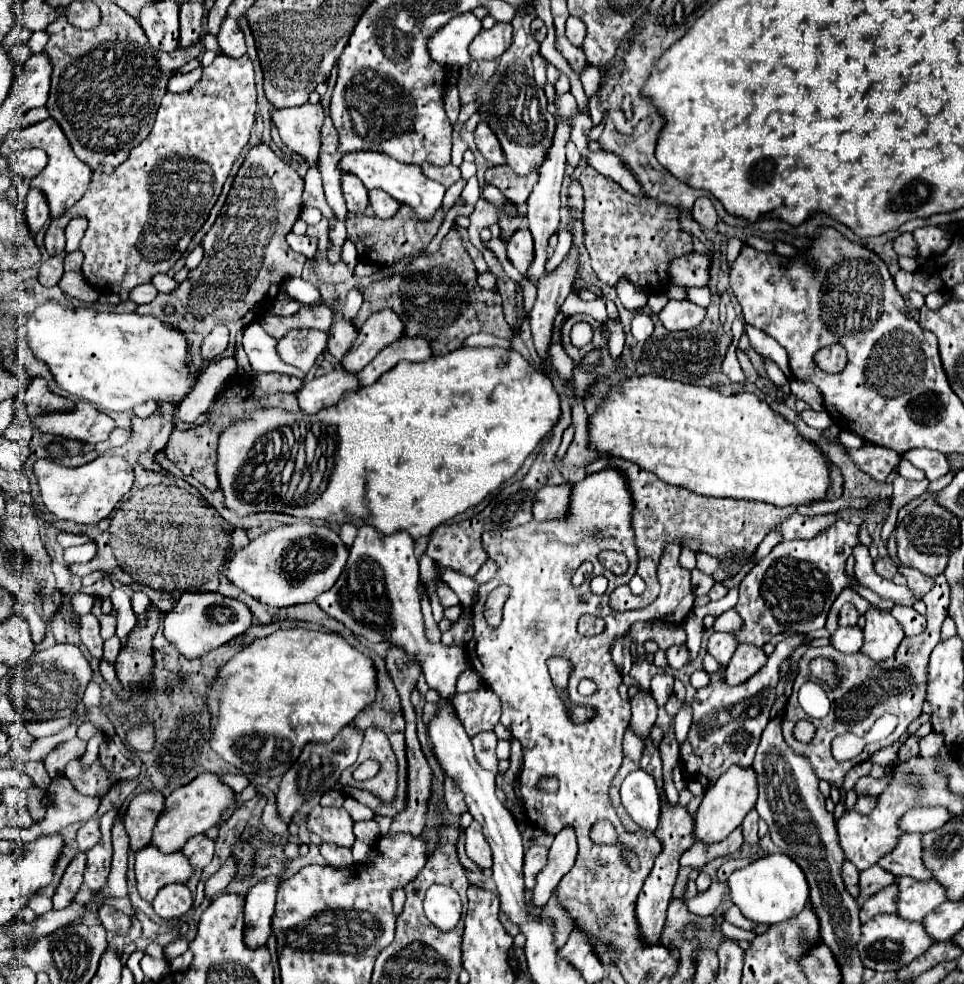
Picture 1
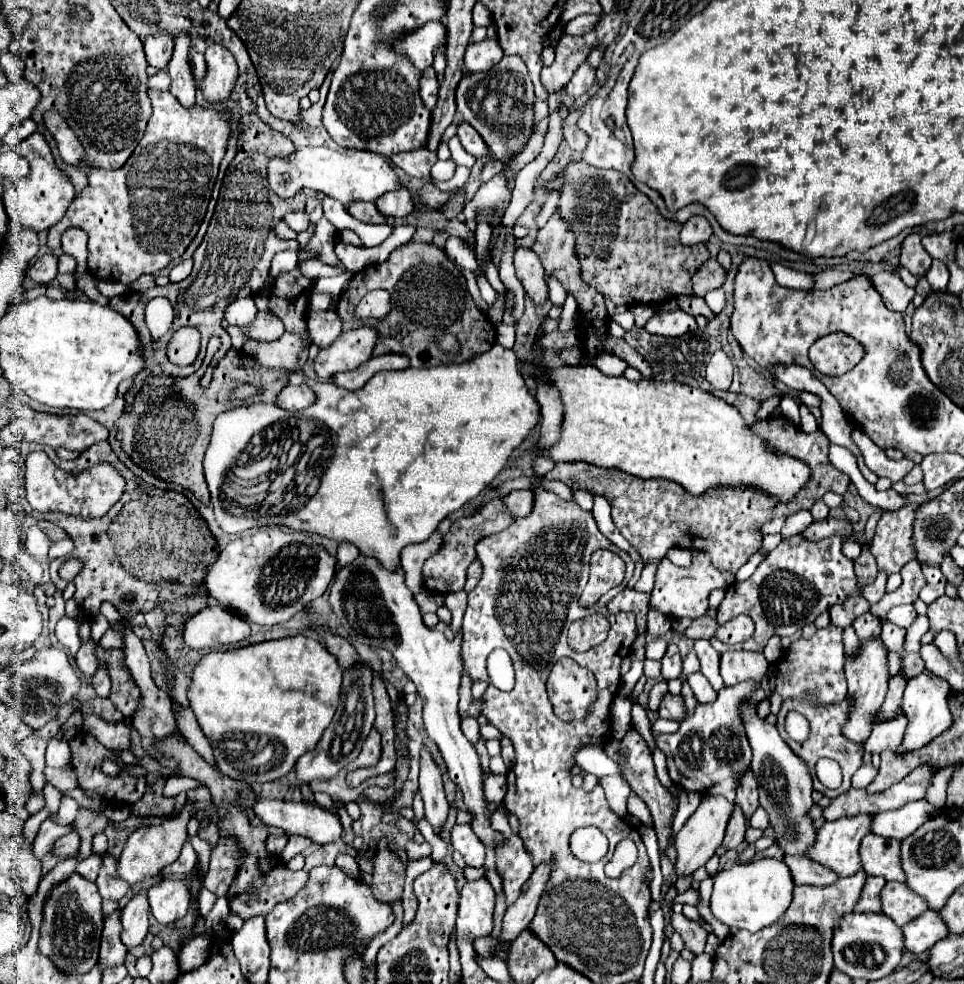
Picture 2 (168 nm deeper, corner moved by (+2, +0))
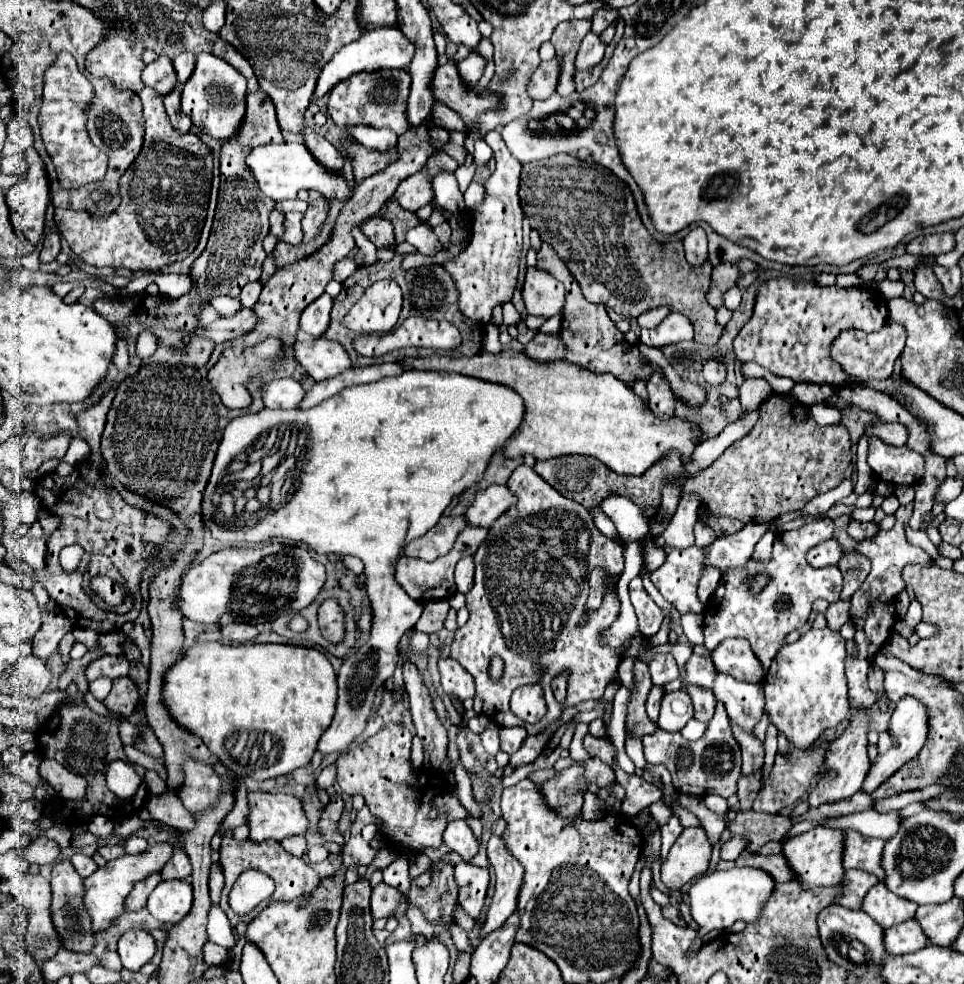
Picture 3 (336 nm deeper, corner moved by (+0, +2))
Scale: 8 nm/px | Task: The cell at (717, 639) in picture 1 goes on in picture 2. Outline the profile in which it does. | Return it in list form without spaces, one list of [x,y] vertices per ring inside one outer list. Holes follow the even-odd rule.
[[[707,639],[695,641],[695,653],[701,661],[701,673],[709,679],[713,689],[719,691],[723,687],[723,679],[719,675],[719,653],[711,647],[711,643]]]

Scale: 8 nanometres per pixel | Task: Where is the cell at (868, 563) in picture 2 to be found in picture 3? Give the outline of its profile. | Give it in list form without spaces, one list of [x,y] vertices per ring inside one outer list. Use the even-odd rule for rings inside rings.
[[[845,553],[841,557],[841,561],[837,563],[839,571],[843,573],[843,591],[841,591],[841,599],[851,599],[853,593],[861,587],[861,583],[865,581],[865,577],[869,575],[869,559],[861,557],[861,553]]]

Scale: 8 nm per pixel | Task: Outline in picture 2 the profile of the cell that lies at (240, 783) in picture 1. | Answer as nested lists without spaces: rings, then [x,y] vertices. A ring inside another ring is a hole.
[[[171,776],[166,779],[163,795],[166,797],[176,797],[181,792],[187,792],[201,786],[202,783],[196,779],[186,776]]]

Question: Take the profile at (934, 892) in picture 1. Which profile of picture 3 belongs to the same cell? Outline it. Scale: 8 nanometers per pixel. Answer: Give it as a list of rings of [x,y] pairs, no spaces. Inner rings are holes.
[[[877,883],[865,895],[865,899],[861,903],[861,911],[865,911],[883,929],[887,929],[887,927],[913,919],[917,905],[913,905],[913,901],[905,901],[905,899],[889,893],[883,883]]]

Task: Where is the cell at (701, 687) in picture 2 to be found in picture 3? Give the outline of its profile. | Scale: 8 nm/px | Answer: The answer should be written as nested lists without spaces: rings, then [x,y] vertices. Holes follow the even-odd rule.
[[[691,685],[685,691],[689,693],[689,697],[693,701],[693,707],[695,707],[695,715],[693,717],[707,723],[713,717],[713,711],[715,711],[715,705],[717,705],[713,693],[709,693],[709,689],[697,689],[695,685]]]

